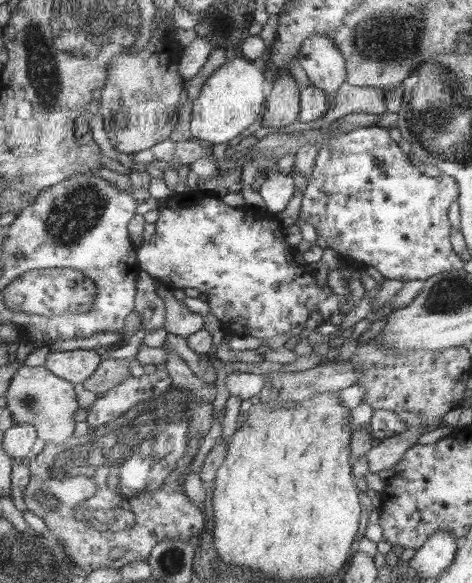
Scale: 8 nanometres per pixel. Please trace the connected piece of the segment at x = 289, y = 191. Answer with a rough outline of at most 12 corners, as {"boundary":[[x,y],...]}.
{"boundary":[[269,171],[259,193],[266,211],[288,207],[296,191],[292,174]]}

